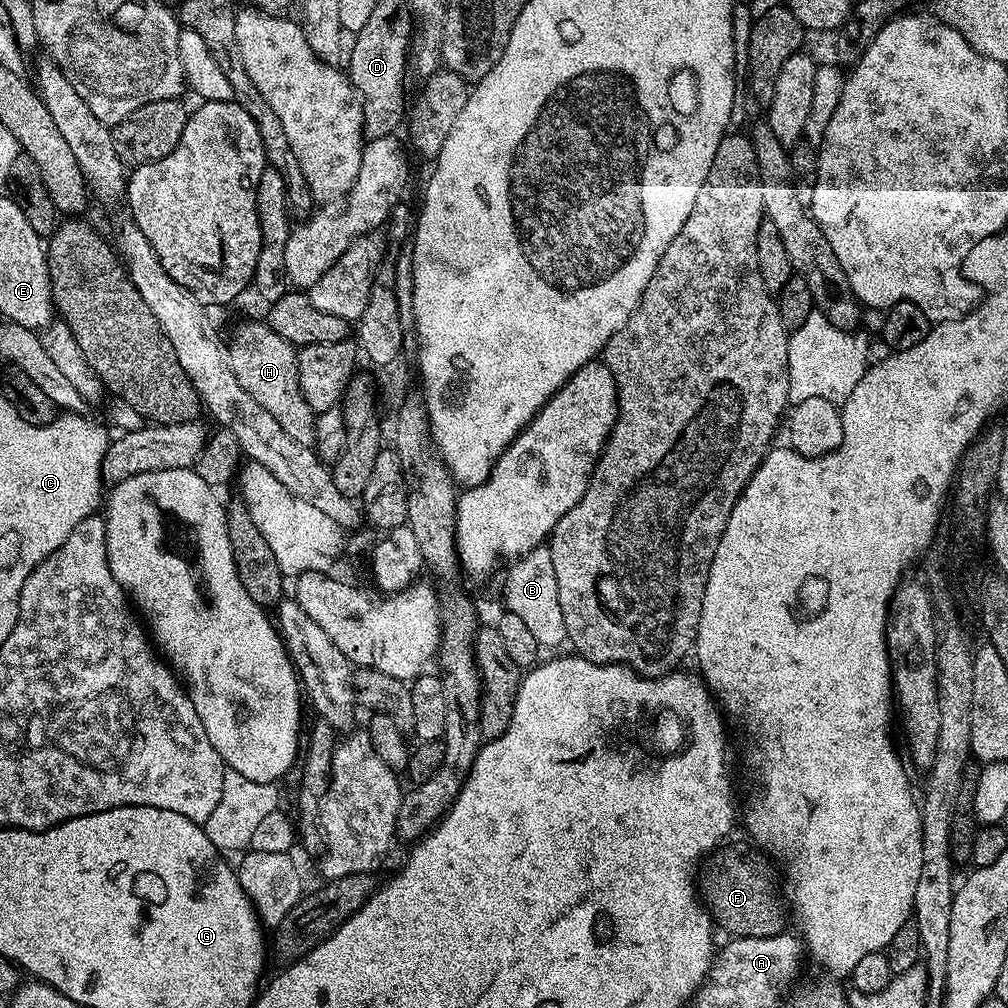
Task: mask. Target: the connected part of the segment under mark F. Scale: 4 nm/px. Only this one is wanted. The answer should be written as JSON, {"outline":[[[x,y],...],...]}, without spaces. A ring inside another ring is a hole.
{"outline":[[[721,846],[711,853],[710,859],[703,865],[698,876],[698,892],[703,903],[710,909],[715,927],[725,928],[729,932],[727,935],[732,938],[779,936],[786,928],[784,924],[786,908],[782,903],[781,893],[780,896],[776,893],[773,861],[755,846],[749,846],[745,852],[740,848],[728,847]]]}

